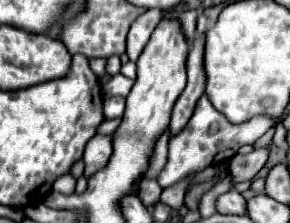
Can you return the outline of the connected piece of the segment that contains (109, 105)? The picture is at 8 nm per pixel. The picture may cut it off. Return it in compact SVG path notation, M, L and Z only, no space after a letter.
M113 96L103 100L103 114L105 118L121 118L125 112L125 98L123 96Z

